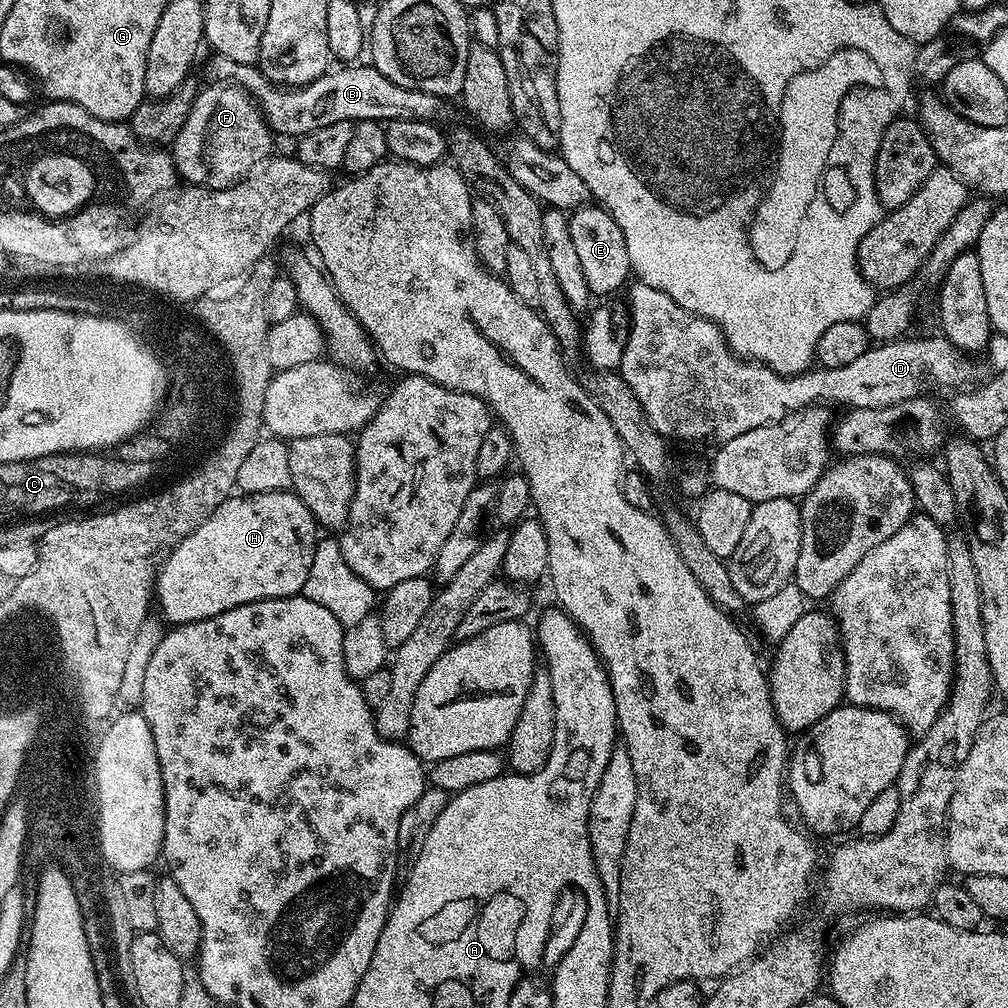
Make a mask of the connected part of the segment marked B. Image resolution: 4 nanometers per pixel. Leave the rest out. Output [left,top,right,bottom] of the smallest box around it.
[208,55,445,138]

